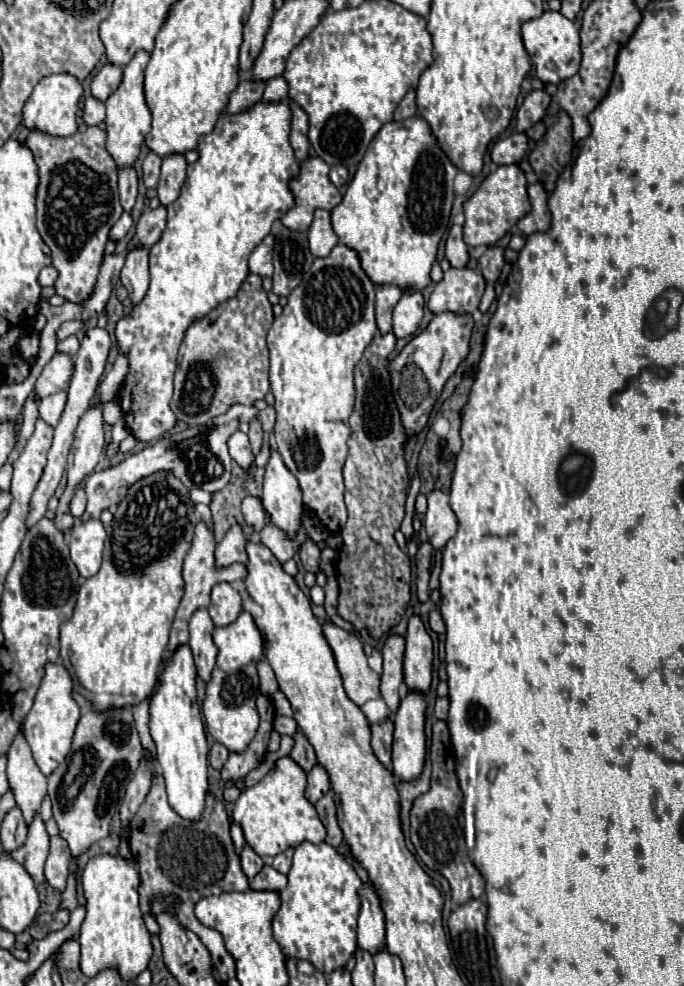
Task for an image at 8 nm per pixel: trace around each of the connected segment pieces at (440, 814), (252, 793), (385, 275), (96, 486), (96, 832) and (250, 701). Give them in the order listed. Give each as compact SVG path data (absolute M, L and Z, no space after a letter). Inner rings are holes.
M437 721L433 725L429 757L431 757L431 765L433 765L431 789L427 793L419 795L413 801L411 815L409 815L409 825L411 825L409 835L411 835L413 847L415 847L417 855L421 857L421 861L429 869L441 873L449 881L453 901L461 905L469 899L481 897L481 893L485 891L485 879L481 877L477 867L467 857L467 845L465 845L463 829L457 821L457 813L459 813L463 793L459 789L459 781L457 781L457 775L455 775L455 755L453 755L453 749L451 749L449 729L447 729L445 721Z
M289 755L277 759L273 769L253 787L245 789L233 807L233 821L241 825L245 841L261 857L275 857L287 847L297 847L303 841L321 843L325 839L325 827L317 817L313 803L305 797L305 771L289 759Z
M415 115L413 119L403 119L403 121L389 121L389 123L385 123L385 125L377 131L377 135L371 139L371 143L369 143L369 147L367 147L367 153L365 153L365 157L361 159L361 163L357 165L357 171L355 171L355 175L353 175L353 179L351 179L351 183L349 183L345 195L343 195L343 201L331 211L331 217L333 217L333 231L337 233L339 241L345 243L347 247L359 251L361 265L363 265L365 273L371 277L371 281L373 281L375 285L391 283L391 285L397 285L397 287L401 287L401 289L405 289L407 285L411 285L411 289L425 289L425 287L431 283L431 277L429 277L431 265L433 265L433 261L435 261L435 257L437 257L439 241L441 241L441 237L443 237L443 233L447 231L447 225L449 225L451 205L453 205L453 197L455 197L455 193L453 193L453 177L455 177L455 173L457 173L457 167L449 161L449 157L445 155L445 151L441 149L439 141L437 141L437 137L431 133L429 123L427 123L421 115Z
M233 405L233 407L229 407L229 411L225 415L213 417L205 425L189 427L187 431L181 431L181 433L171 433L171 435L143 447L137 453L129 453L125 457L125 461L119 463L117 467L111 467L111 469L99 471L99 473L91 473L85 479L87 509L81 515L81 521L97 519L103 509L109 509L111 505L121 503L121 499L125 499L125 491L133 483L137 483L137 479L143 479L145 475L153 475L157 471L173 471L173 475L177 475L177 479L181 479L181 483L185 483L185 487L189 487L189 489L201 487L203 491L209 491L209 493L223 489L231 479L231 455L227 449L227 439L229 439L229 435L233 435L233 431L237 431L239 421L243 421L243 419L251 421L255 417L257 417L255 407ZM213 457L219 459L223 465L221 475L213 475L213 471L209 471L209 459L213 459Z
M111 709L105 713L87 711L81 715L73 747L67 759L49 775L49 799L59 835L69 843L71 855L81 857L89 847L109 835L115 805L125 795L129 773L133 777L143 747L133 723L131 709Z
M243 611L235 623L217 627L213 633L213 641L219 649L219 655L217 655L217 667L213 671L213 677L207 683L203 717L211 737L223 743L229 751L239 753L249 745L249 741L253 739L259 727L259 713L255 707L255 697L259 693L257 661L263 655L265 645L251 613L247 611Z

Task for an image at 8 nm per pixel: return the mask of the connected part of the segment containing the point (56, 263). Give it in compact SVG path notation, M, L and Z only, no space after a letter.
M87 127L85 133L71 137L51 137L39 131L27 137L27 147L39 167L37 229L53 253L53 267L59 271L57 295L73 303L91 295L109 229L123 213L117 195L117 165L105 149L105 137L101 127Z

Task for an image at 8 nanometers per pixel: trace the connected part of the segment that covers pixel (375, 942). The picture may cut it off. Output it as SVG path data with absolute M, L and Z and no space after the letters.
M369 881L361 885L361 915L357 927L357 943L369 953L377 953L385 945L385 911L377 887Z

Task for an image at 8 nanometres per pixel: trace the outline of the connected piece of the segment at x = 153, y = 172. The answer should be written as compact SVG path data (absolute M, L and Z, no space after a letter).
M149 153L143 161L143 183L145 187L157 187L159 181L159 171L161 171L161 157L157 153Z

